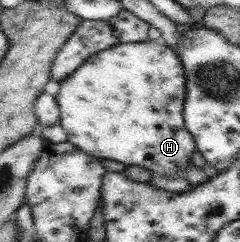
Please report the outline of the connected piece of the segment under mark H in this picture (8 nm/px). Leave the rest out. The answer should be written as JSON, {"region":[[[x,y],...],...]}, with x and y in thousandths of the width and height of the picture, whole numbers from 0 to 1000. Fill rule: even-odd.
{"region":[[[613,161],[600,174],[529,174],[471,186],[371,231],[304,302],[254,331],[233,409],[250,450],[250,512],[279,545],[283,579],[308,603],[408,653],[488,661],[533,686],[604,690],[629,715],[633,740],[646,723],[754,723],[775,731],[775,690],[796,682],[796,649],[813,624],[817,591],[767,512],[758,438],[775,434],[775,393],[775,293],[767,293],[763,256],[746,244],[746,223],[729,215],[725,198],[696,190],[667,165]]]}

